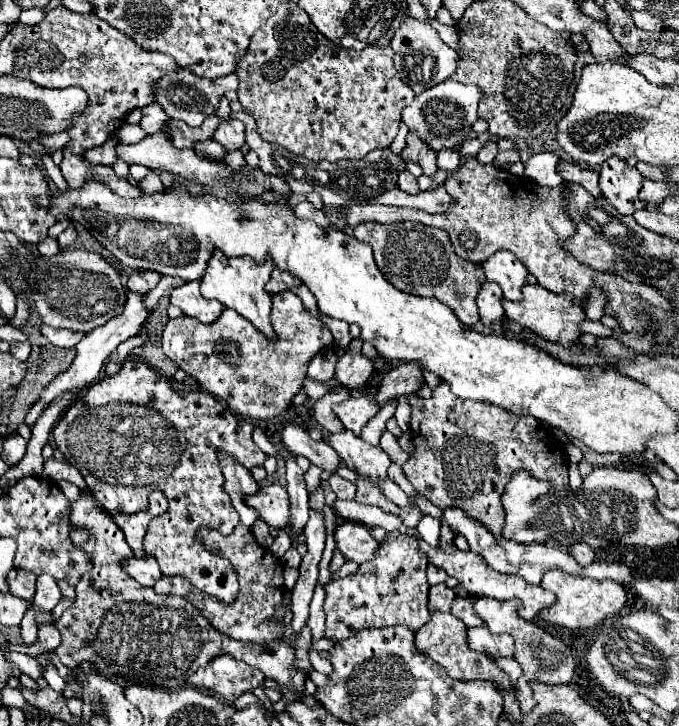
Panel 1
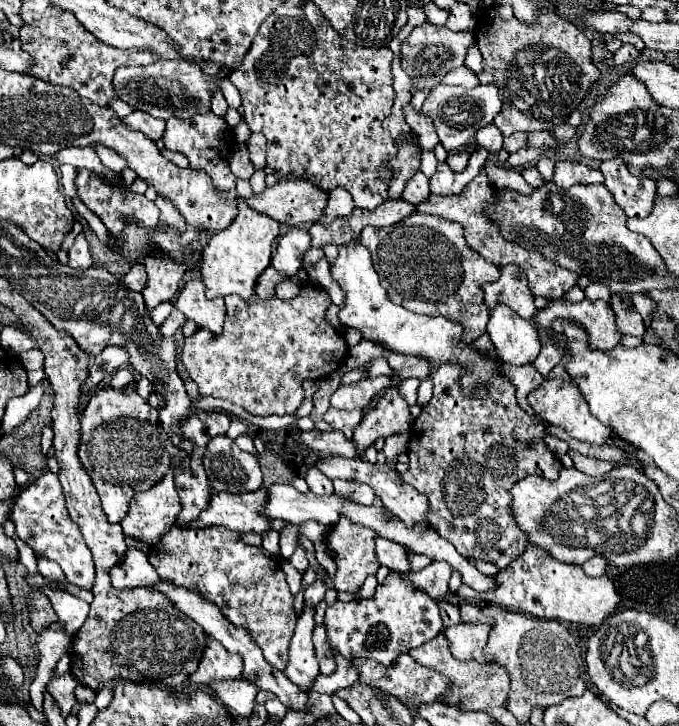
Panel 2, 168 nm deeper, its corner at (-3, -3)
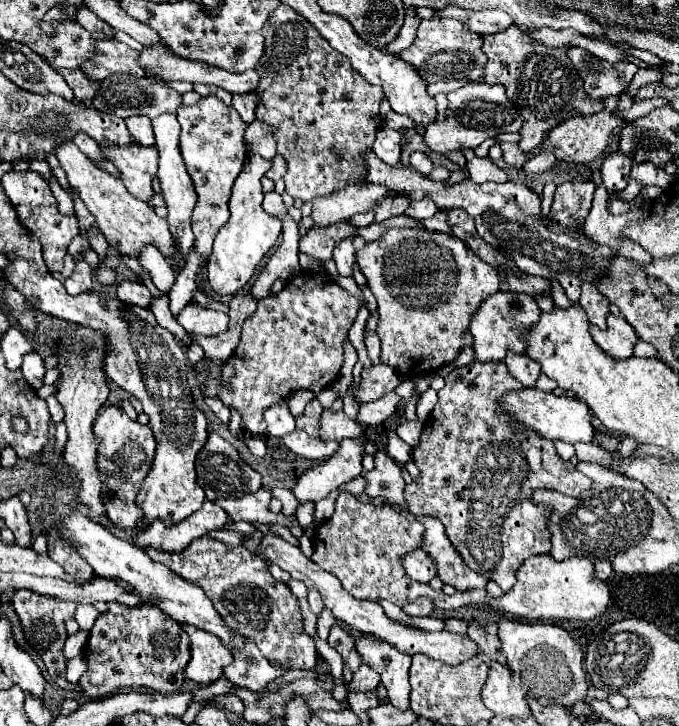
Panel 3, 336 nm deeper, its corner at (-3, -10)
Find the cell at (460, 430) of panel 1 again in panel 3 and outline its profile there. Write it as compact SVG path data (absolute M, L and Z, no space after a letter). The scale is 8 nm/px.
M474 362L452 370L446 376L446 386L438 392L440 396L438 404L424 422L420 446L412 452L414 464L420 470L420 478L408 484L404 492L408 512L414 514L416 518L420 514L438 518L444 524L446 536L456 548L456 552L462 556L462 560L474 572L488 576L488 580L494 580L504 592L512 590L512 586L516 584L516 570L526 558L534 554L546 554L552 548L548 530L550 508L532 502L534 490L554 488L564 494L580 496L594 484L590 478L576 472L576 468L570 462L562 462L562 458L556 456L554 444L550 440L540 438L532 428L524 424L522 432L510 428L512 418L498 412L496 400L502 394L520 388L522 384L508 374L504 362L500 364Z

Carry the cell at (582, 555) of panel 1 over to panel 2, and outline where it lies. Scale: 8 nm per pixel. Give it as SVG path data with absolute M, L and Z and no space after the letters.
M596 555L596 557L588 559L588 561L582 565L582 569L584 569L584 573L586 573L588 577L598 577L598 575L604 575L606 561L604 561L600 555Z

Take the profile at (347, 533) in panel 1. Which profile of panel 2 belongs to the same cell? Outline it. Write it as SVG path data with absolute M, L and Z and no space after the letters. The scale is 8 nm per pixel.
M376 537L376 557L380 559L380 565L394 569L394 571L410 571L410 563L406 559L408 549L390 541L390 539L382 539Z

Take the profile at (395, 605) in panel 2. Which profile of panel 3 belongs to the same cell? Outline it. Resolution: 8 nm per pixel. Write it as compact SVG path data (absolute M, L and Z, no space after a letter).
M362 634L356 638L356 648L364 660L364 664L372 666L382 676L382 686L386 688L386 702L396 706L398 710L410 708L410 656L398 652L390 644L370 638Z

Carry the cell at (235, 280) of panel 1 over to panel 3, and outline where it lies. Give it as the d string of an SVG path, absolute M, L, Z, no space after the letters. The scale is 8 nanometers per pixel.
M250 154L244 162L244 170L238 174L232 196L228 200L230 208L230 220L220 228L214 240L212 254L208 258L206 270L208 270L208 282L212 290L220 296L238 292L246 282L250 282L254 270L260 266L264 254L276 244L276 240L282 234L282 224L278 218L270 216L262 208L262 184L260 180L270 170L270 160L264 160L258 154Z

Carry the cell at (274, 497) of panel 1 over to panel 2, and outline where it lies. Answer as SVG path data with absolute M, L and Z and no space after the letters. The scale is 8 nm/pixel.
M264 487L252 493L214 493L208 509L190 527L224 525L232 531L264 533L272 529L272 519L264 515L264 499L268 499Z

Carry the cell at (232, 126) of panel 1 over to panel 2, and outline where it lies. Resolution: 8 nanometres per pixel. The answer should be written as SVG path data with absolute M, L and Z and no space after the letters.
M250 133L246 147L248 147L248 155L250 155L252 165L256 169L262 169L266 165L266 139L264 139L264 135Z

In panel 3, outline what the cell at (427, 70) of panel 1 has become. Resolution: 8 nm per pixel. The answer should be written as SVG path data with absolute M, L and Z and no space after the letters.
M444 18L444 20L422 20L418 26L418 36L414 44L400 52L400 58L420 70L420 76L426 82L440 82L440 80L482 80L484 66L488 62L486 54L482 52L482 38L470 30L466 30L458 20Z

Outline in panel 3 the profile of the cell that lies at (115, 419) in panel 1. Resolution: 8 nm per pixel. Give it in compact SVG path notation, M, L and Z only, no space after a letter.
M106 408L94 422L94 434L98 436L98 468L102 480L102 498L106 516L120 528L132 528L132 510L136 508L136 494L144 474L152 466L156 440L150 426L142 426L130 420L122 408Z

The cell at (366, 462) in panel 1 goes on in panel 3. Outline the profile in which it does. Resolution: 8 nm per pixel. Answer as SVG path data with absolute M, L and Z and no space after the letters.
M294 428L294 432L286 434L282 440L286 448L308 460L328 460L338 450L336 442L320 442L318 438L310 438L308 434L304 434L304 430L300 428Z

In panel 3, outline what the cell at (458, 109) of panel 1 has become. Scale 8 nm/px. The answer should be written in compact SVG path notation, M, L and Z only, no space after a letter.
M468 82L464 88L448 94L450 106L444 122L432 122L426 126L424 144L432 152L446 154L460 148L476 148L486 138L496 138L502 132L518 132L522 126L516 104L506 96L504 86L486 82Z

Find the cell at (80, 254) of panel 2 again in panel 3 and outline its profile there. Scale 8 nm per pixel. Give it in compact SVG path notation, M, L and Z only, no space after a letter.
M84 260L76 262L74 274L70 278L66 278L64 286L66 286L68 294L72 294L72 296L92 290L92 270L90 270L90 266Z

